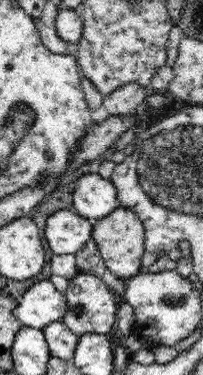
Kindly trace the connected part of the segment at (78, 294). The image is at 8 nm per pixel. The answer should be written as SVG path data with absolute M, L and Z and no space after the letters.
M80 272L69 281L65 296L67 296L67 317L75 317L75 323L77 323L75 327L69 327L71 331L78 336L87 333L111 335L115 332L118 311L117 298L103 278Z

